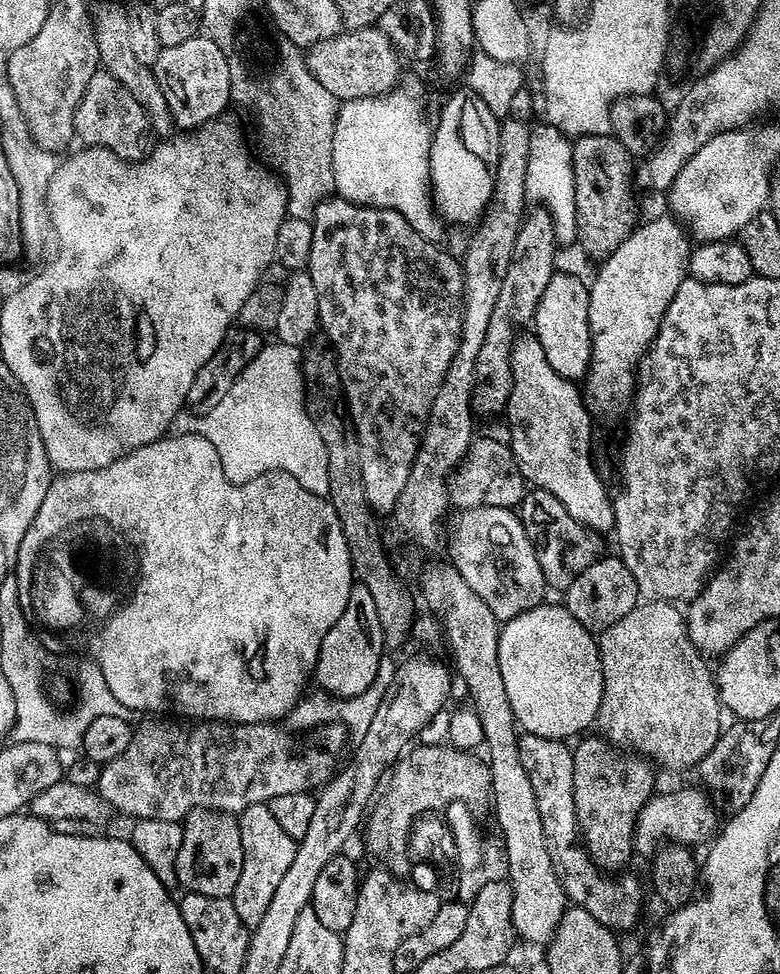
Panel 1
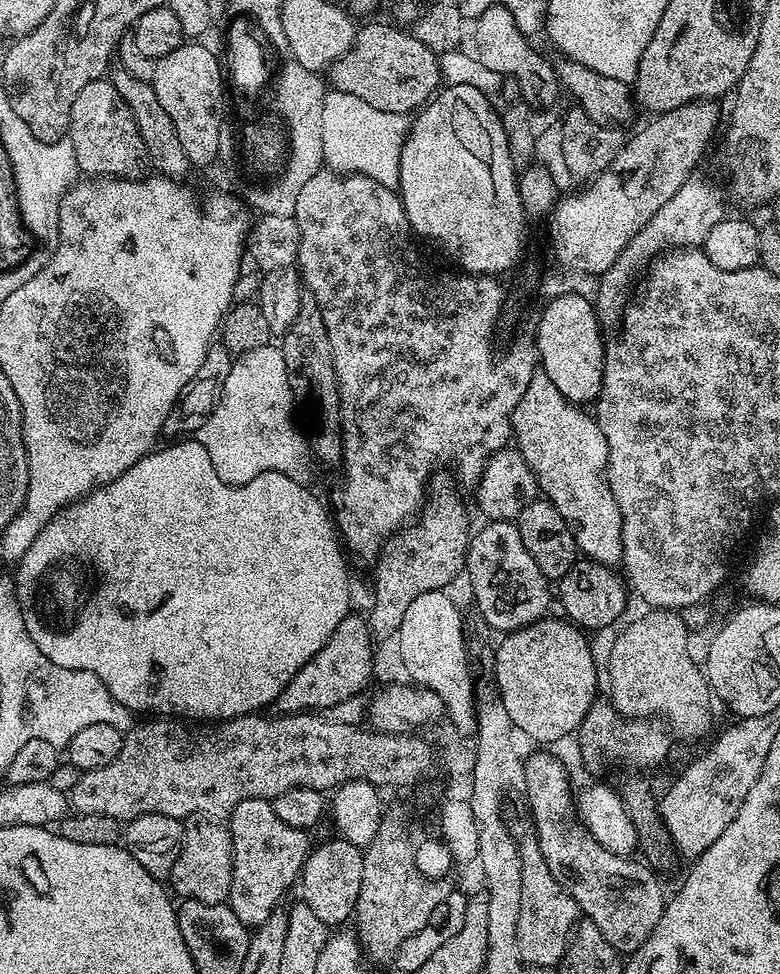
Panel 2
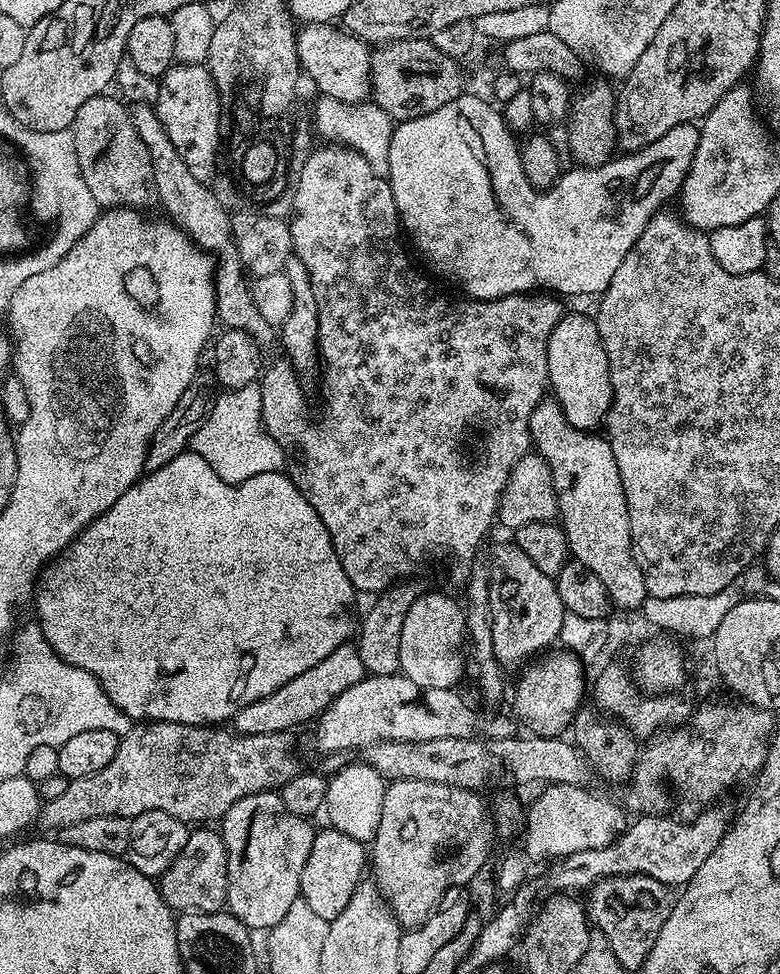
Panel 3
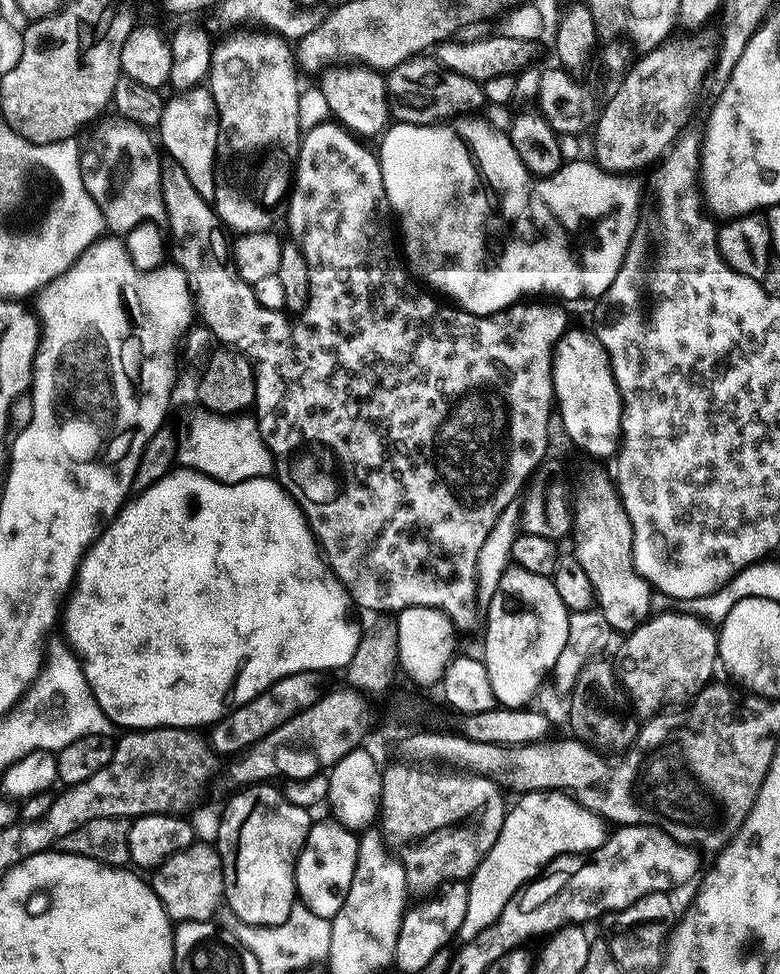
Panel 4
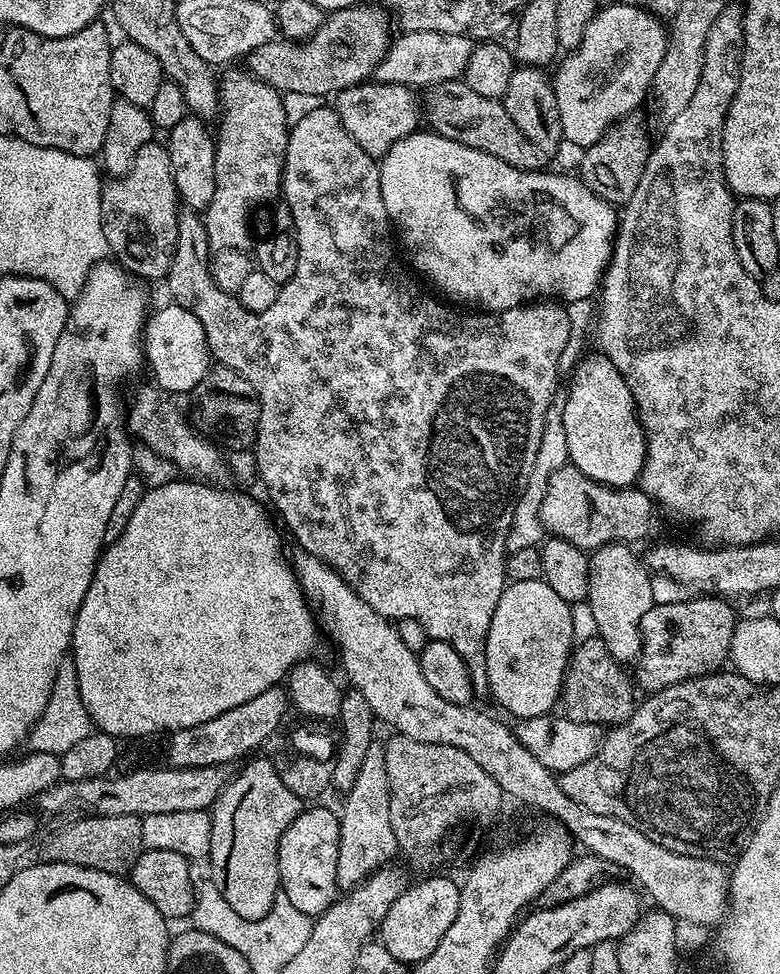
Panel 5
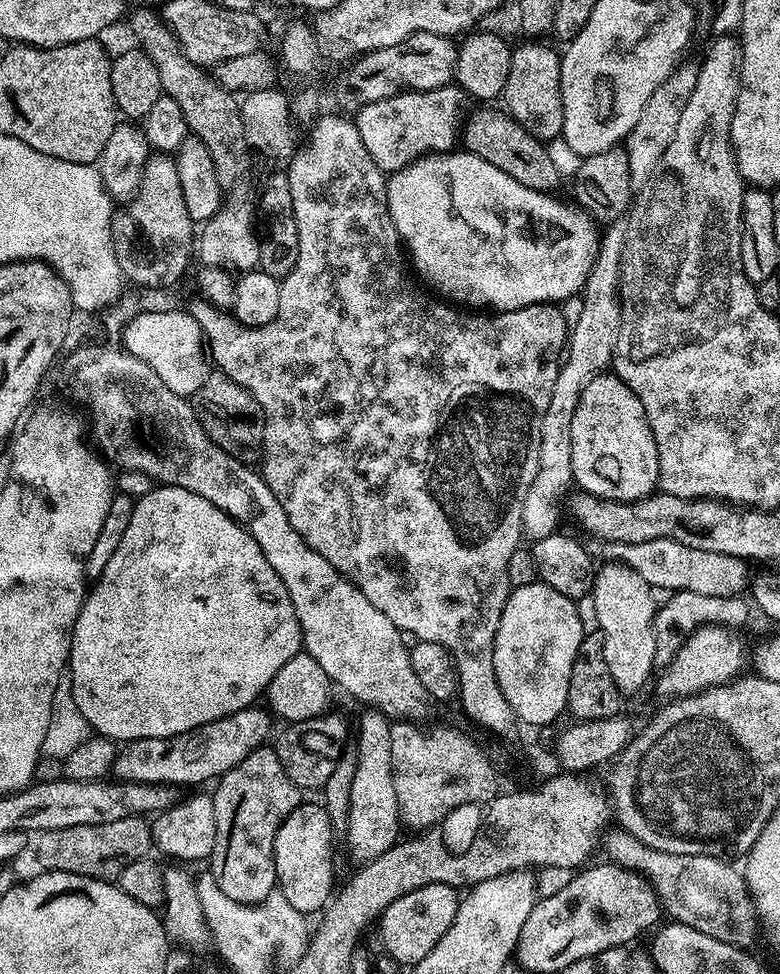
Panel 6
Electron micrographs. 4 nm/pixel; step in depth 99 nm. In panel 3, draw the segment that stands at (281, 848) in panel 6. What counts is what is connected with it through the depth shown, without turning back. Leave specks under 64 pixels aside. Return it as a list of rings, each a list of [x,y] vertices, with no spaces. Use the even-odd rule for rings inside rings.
[[[334,827],[325,829],[325,832],[317,831],[314,846],[310,846],[310,858],[306,858],[300,879],[300,896],[308,903],[310,910],[314,910],[314,914],[331,922],[338,918],[338,914],[342,914],[342,910],[346,910],[346,902],[350,902],[354,890],[365,875],[366,848],[363,843],[340,833]]]

